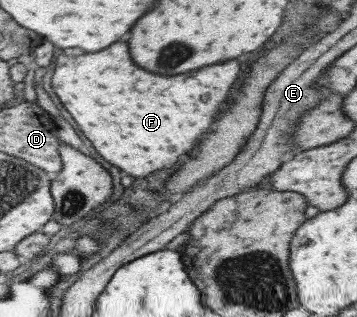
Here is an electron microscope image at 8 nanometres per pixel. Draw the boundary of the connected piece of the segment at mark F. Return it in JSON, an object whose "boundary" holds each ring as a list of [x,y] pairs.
{"boundary":[[[114,43],[114,47],[108,47],[100,53],[86,53],[82,57],[58,57],[53,79],[60,101],[80,123],[84,135],[94,143],[100,155],[134,177],[150,177],[156,171],[174,167],[198,145],[198,141],[210,131],[210,127],[218,119],[220,107],[228,99],[240,73],[240,63],[234,59],[186,75],[160,77],[146,69],[140,69],[132,61],[128,43]]]}

